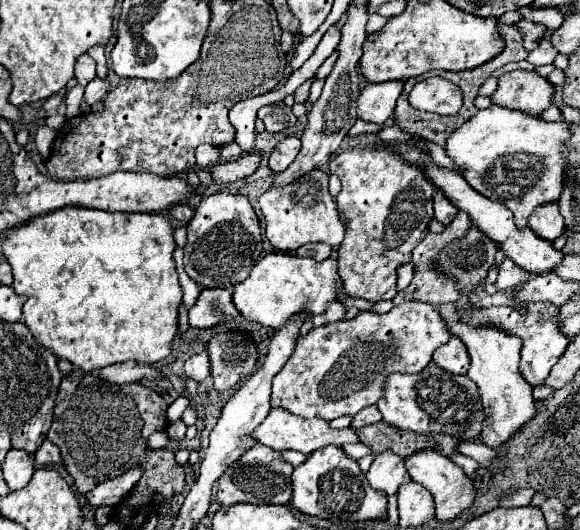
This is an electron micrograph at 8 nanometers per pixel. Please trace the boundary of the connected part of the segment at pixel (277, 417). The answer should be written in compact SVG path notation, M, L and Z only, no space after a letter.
M271 409L267 419L253 431L253 437L255 441L259 441L261 445L267 445L275 451L287 451L287 449L293 449L293 451L301 451L305 455L317 451L317 449L323 449L327 445L345 445L345 443L359 443L359 437L355 435L355 431L351 427L347 429L331 429L329 423L325 419L303 419L303 417L297 417L297 415L291 415L289 411L285 409Z

